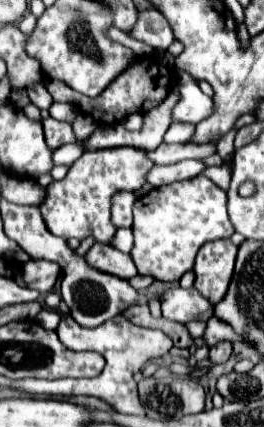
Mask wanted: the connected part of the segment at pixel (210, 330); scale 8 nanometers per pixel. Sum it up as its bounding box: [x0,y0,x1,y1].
[203,318,239,348]

